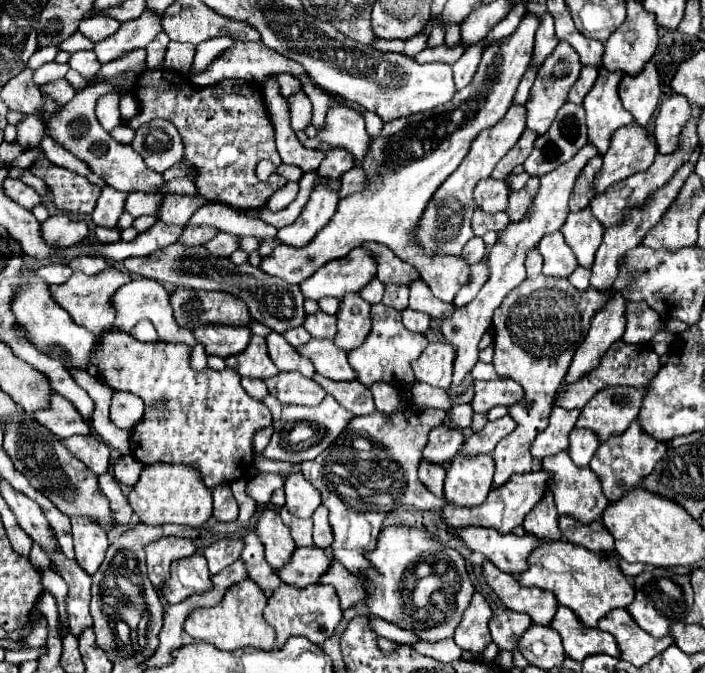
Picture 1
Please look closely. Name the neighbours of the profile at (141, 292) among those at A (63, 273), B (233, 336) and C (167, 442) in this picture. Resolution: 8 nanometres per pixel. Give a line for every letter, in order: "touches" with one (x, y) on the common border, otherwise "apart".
A: apart
B: touches (195, 337)
C: touches (175, 342)

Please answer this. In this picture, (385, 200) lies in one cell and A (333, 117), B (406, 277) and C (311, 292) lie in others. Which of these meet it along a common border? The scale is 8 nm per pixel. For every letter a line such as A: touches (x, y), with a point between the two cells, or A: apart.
A: touches (366, 152)
B: touches (396, 255)
C: touches (331, 261)

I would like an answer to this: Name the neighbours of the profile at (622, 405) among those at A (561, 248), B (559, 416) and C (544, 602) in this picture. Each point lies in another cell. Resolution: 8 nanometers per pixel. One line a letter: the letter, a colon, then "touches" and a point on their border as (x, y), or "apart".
A: apart
B: touches (577, 419)
C: apart

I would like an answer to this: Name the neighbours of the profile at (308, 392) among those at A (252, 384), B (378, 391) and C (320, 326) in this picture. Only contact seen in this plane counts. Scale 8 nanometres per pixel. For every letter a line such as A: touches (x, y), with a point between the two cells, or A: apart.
A: touches (266, 387)
B: apart
C: apart

